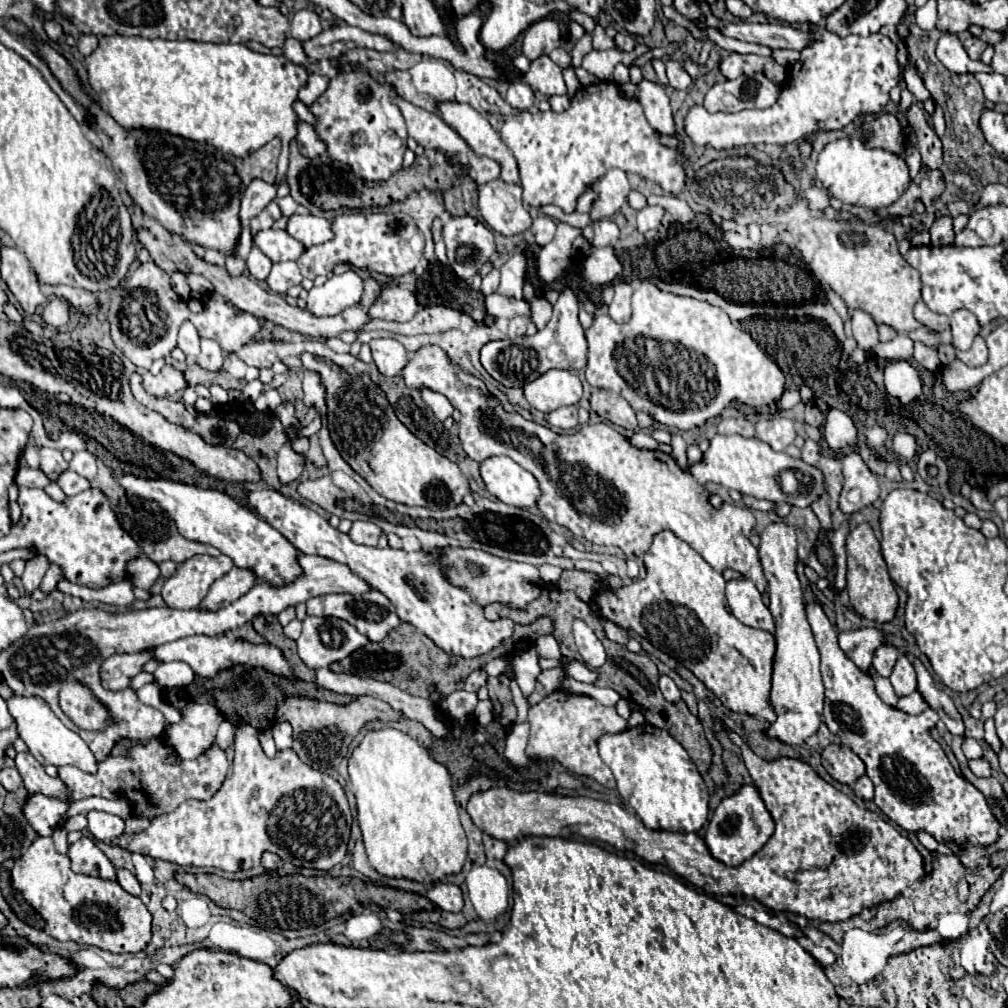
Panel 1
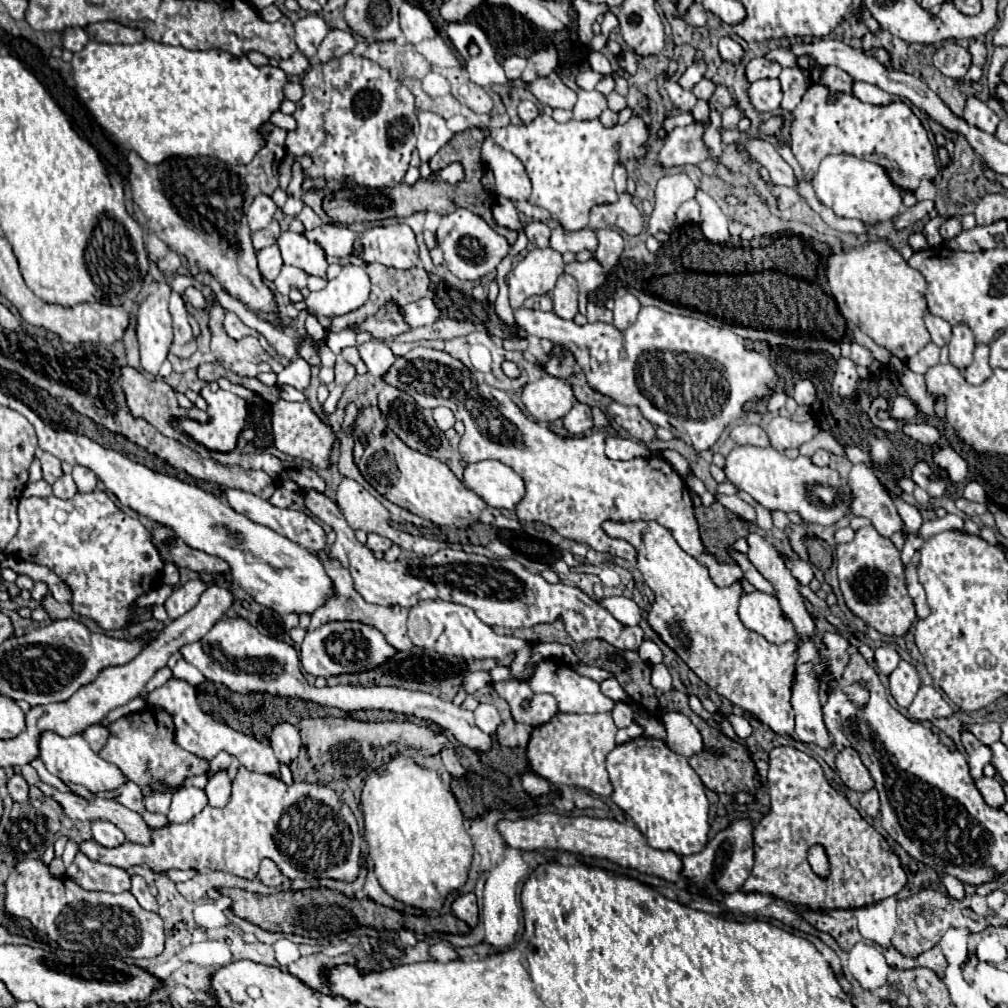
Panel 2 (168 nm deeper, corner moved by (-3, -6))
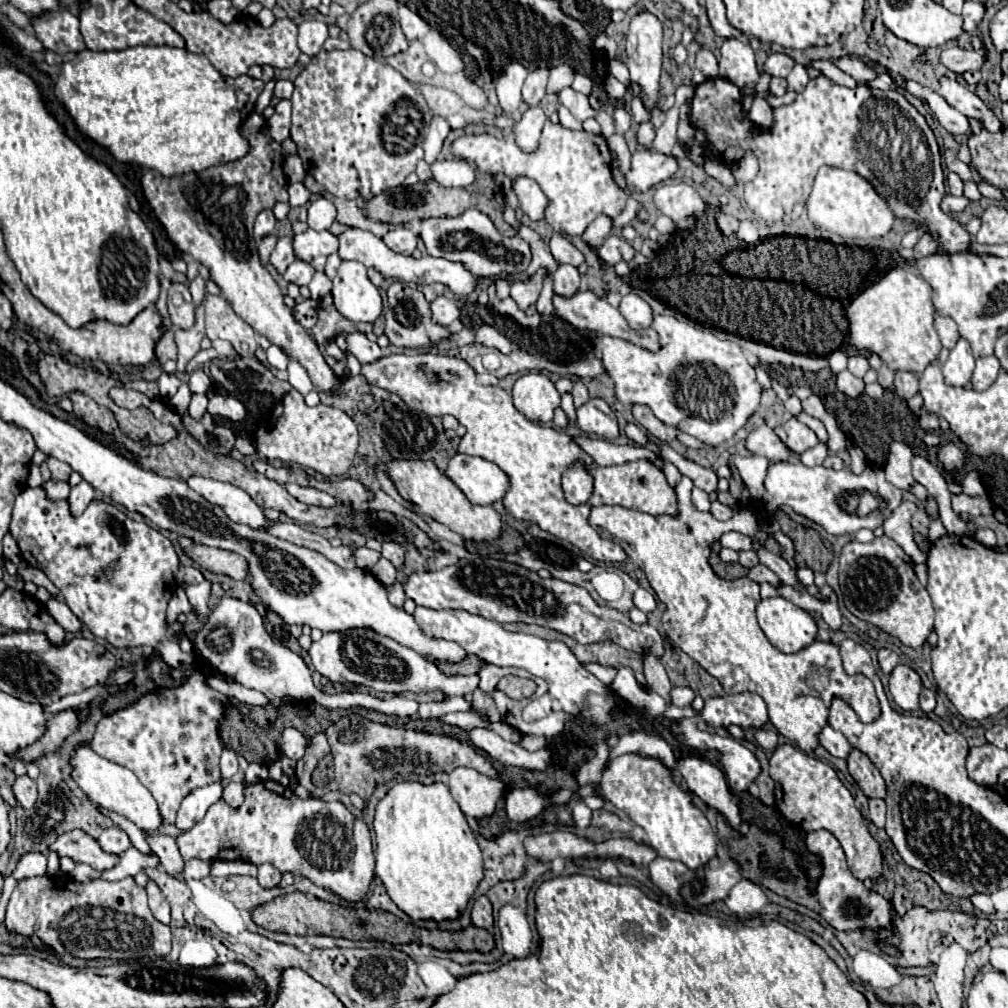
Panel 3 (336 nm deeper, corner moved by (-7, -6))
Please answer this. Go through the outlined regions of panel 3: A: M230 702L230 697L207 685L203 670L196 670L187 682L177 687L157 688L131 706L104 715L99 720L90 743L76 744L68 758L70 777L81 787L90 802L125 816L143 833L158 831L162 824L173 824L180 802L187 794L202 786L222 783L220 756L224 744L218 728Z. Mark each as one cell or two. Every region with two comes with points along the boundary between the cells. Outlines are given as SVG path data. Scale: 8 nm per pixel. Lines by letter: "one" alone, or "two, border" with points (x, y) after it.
A: two, border (90, 743), (94, 751), (106, 759), (124, 765), (134, 773), (152, 795), (162, 823)

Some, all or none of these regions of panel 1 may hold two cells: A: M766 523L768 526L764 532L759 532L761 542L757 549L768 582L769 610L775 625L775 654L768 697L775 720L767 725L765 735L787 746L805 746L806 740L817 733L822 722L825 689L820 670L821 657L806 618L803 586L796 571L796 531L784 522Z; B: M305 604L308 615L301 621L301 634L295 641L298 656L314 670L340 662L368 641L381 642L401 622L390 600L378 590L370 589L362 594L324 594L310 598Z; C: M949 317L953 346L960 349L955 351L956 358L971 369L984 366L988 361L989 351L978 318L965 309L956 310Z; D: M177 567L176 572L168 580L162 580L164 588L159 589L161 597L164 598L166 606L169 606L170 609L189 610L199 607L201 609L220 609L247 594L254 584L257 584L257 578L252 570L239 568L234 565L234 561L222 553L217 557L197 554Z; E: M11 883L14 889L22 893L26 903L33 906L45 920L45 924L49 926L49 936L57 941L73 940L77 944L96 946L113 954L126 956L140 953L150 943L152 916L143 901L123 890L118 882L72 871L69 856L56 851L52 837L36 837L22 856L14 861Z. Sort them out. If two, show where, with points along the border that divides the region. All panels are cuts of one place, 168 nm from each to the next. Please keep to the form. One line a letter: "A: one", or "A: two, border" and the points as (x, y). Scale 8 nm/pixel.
A: one
B: two, border (308, 615), (339, 617), (353, 625), (369, 640)
C: two, border (981, 334), (979, 333), (972, 340), (968, 348), (960, 349)
D: two, border (235, 565), (209, 588), (200, 604), (201, 606)
E: one

